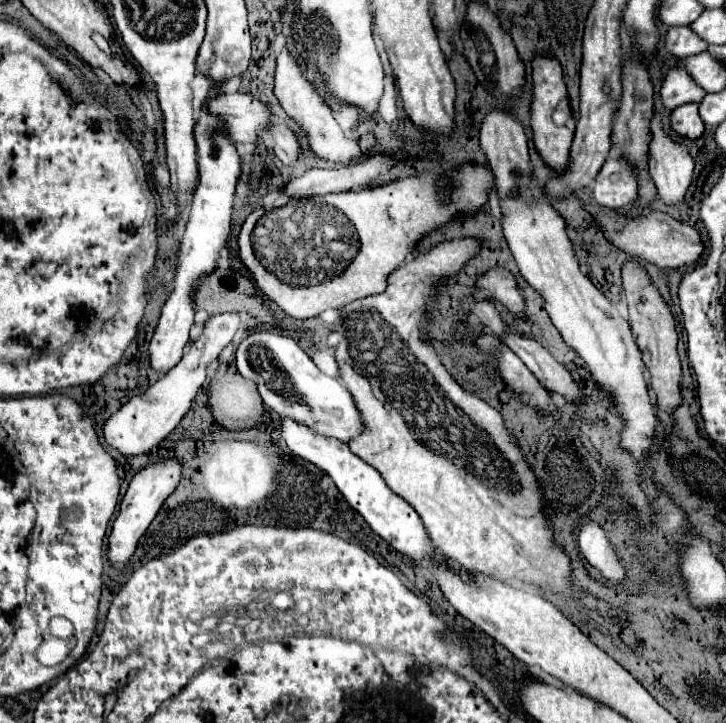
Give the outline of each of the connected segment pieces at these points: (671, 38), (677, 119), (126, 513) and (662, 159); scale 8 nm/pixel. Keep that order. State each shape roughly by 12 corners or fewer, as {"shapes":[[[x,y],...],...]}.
{"shapes":[[[670,27],[664,47],[674,57],[706,51],[688,27]],[[696,103],[672,111],[670,123],[680,137],[698,139],[704,123]],[[176,459],[132,477],[108,535],[108,563],[132,559],[182,473]],[[652,119],[650,175],[666,205],[684,203],[694,161]]]}

